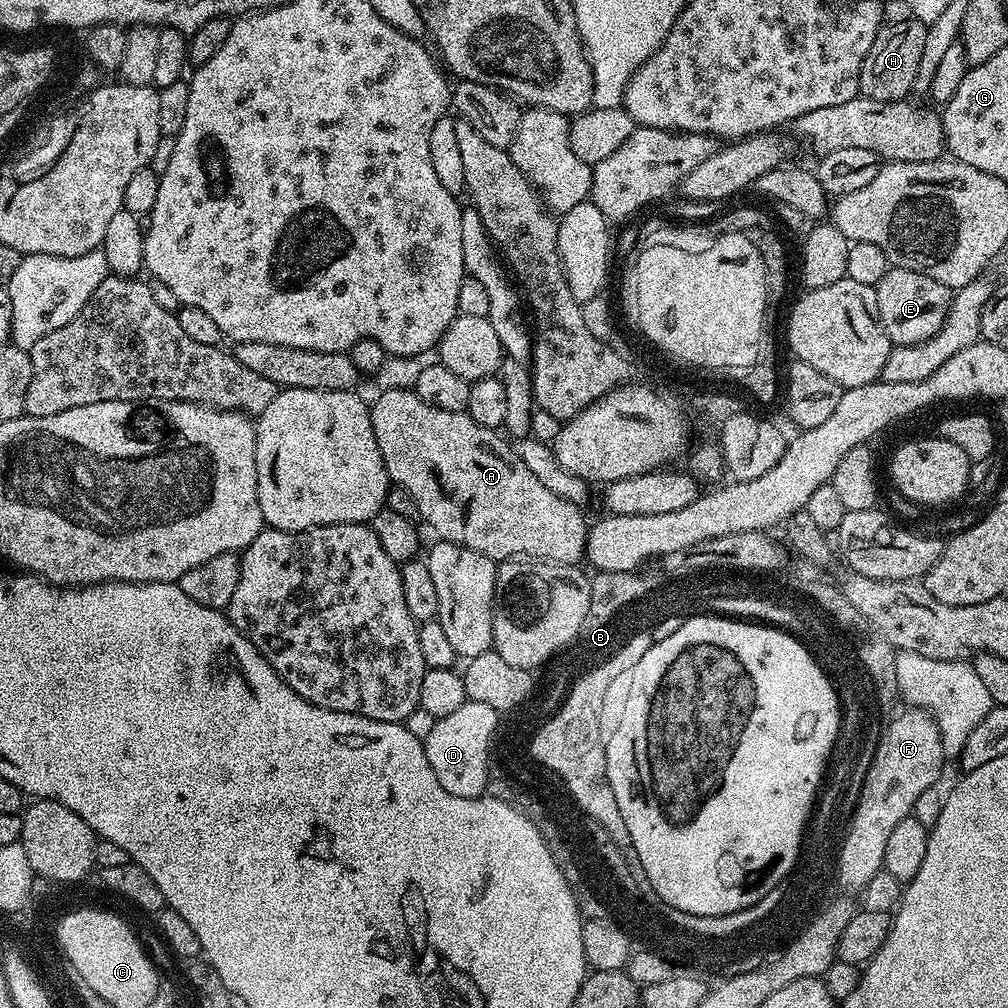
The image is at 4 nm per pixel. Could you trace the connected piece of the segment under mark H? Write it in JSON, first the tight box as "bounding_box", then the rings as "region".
{"bounding_box":[860,19,928,102],"region":[[[917,19],[881,26],[874,38],[874,46],[870,46],[870,54],[866,54],[864,59],[860,75],[860,95],[874,102],[894,102],[905,99],[912,92],[914,82],[918,78],[918,66],[922,62],[922,50],[926,46],[927,29],[928,24]]]}

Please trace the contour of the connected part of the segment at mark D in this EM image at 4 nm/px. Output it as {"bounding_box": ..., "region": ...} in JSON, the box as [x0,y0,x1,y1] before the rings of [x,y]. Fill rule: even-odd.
{"bounding_box":[424,700,492,800],"region":[[[465,700],[454,714],[446,714],[446,718],[434,722],[434,730],[424,739],[426,758],[433,768],[434,774],[438,774],[438,782],[442,782],[442,790],[449,792],[451,796],[458,798],[470,798],[471,800],[485,795],[484,763],[485,748],[488,744],[488,734],[492,731],[492,711],[484,705]]]}

